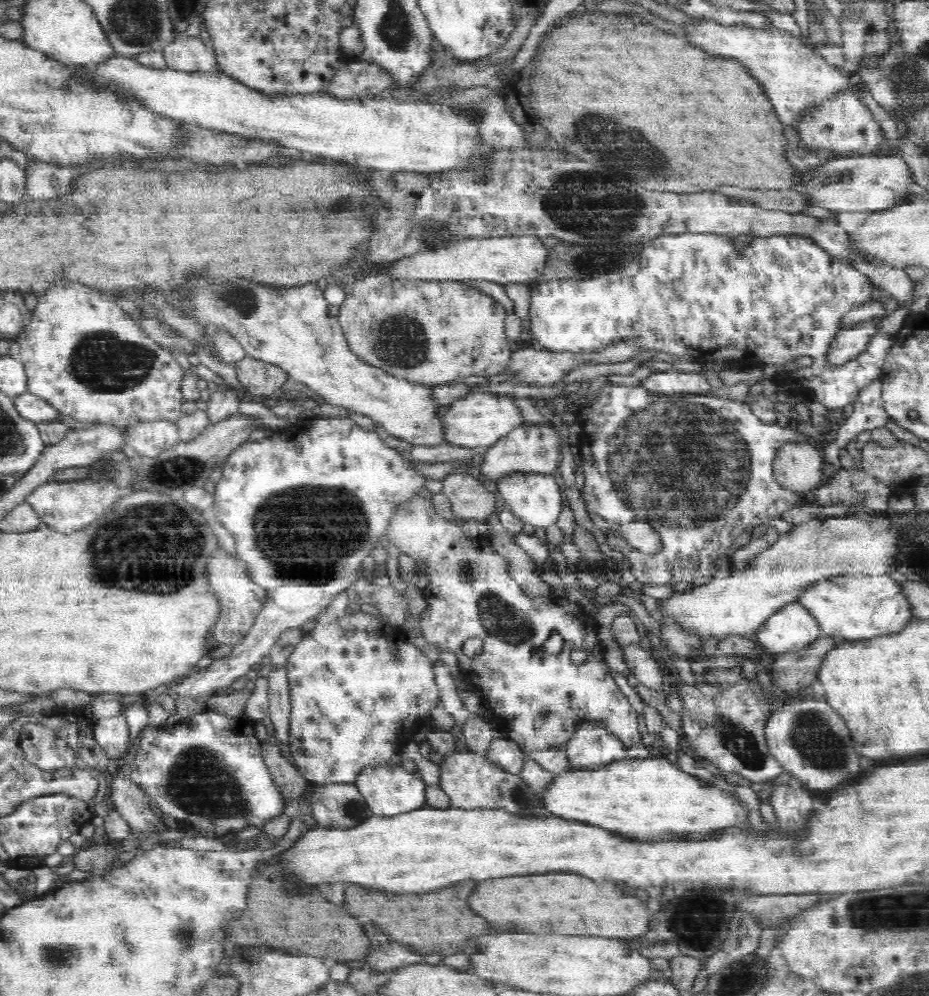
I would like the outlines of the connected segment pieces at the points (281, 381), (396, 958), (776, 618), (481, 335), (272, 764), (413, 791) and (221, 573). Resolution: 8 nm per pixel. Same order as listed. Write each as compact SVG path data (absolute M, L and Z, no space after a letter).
M244 356L233 363L240 384L252 396L266 397L277 394L287 385L290 376L276 365Z
M364 920L364 931L371 940L370 946L366 948L367 964L376 970L388 970L392 968L401 969L417 961L423 960L431 965L442 965L443 956L438 954L426 954L421 958L410 946L404 946L397 940L391 939L384 934L380 925L376 925L370 920Z
M797 601L783 606L756 631L758 643L768 655L801 650L824 635L810 609Z
M378 274L342 283L341 288L345 292L345 298L338 306L337 314L335 314L335 316L342 327L342 332L348 343L348 348L365 363L381 368L394 376L405 378L406 380L420 384L435 386L466 378L467 376L494 376L495 374L507 370L509 365L512 364L511 358L514 351L510 348L510 343L506 340L506 335L504 334L504 320L506 316L504 307L498 300L485 295L468 285L462 285L462 283L458 283L458 281L432 281L424 280L422 278L394 278L393 276L389 276L389 274Z
M262 741L261 747L263 759L283 794L292 799L302 796L312 782L304 778L286 756L282 756L280 746Z
M395 764L364 769L355 783L373 814L394 816L422 808L427 804L427 785L424 781L414 776L414 772L408 772Z
M224 551L216 553L210 560L208 581L212 582L212 588L222 601L222 612L219 620L216 621L209 640L209 642L212 642L211 648L217 645L238 645L252 622L256 620L260 610L263 609L264 603L270 600L268 590L260 584L256 584L247 576L243 561L232 558Z

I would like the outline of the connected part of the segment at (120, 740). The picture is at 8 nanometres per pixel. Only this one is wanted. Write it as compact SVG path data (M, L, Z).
M122 711L108 717L94 717L93 735L109 758L120 759L130 744L130 727Z

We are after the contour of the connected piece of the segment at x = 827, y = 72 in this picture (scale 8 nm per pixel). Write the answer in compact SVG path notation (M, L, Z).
M700 21L685 26L686 38L690 38L700 48L706 48L712 54L736 58L749 68L767 92L770 101L776 107L777 116L785 125L800 128L806 122L808 114L824 104L838 100L846 91L856 89L856 76L846 76L840 68L826 63L820 53L811 45L805 45L795 36L780 29L762 30L744 27L725 27L716 21Z

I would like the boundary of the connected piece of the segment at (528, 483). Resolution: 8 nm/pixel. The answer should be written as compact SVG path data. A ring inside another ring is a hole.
M514 473L499 480L497 487L502 495L502 503L507 504L516 516L519 516L525 523L532 524L539 532L550 524L556 524L560 518L564 493L560 491L553 474Z

